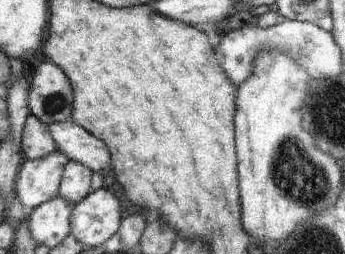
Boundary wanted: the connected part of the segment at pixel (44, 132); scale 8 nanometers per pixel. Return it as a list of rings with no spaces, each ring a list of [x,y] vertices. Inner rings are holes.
[[[34,114],[25,119],[21,135],[21,153],[25,160],[42,159],[57,148],[49,127]]]

